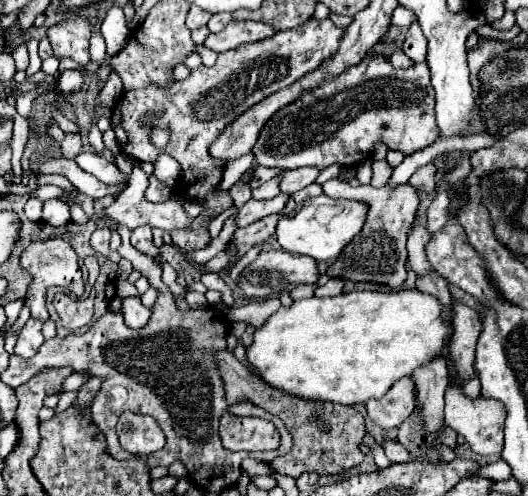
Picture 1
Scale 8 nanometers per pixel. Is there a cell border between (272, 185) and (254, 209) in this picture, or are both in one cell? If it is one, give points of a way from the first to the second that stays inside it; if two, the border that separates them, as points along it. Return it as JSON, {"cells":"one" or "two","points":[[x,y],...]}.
{"cells":"two","points":[[253,198],[259,200],[268,200],[272,197],[277,196],[277,194],[280,194],[281,192]]}

